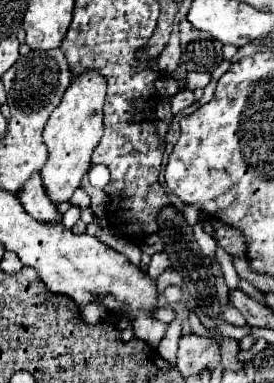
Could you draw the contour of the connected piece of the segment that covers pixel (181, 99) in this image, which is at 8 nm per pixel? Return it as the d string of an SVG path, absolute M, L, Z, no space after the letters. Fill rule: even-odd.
M189 89L187 91L179 91L177 95L171 97L171 111L173 111L173 115L177 115L177 113L181 113L183 109L187 109L193 103L195 103L193 91L189 91Z

